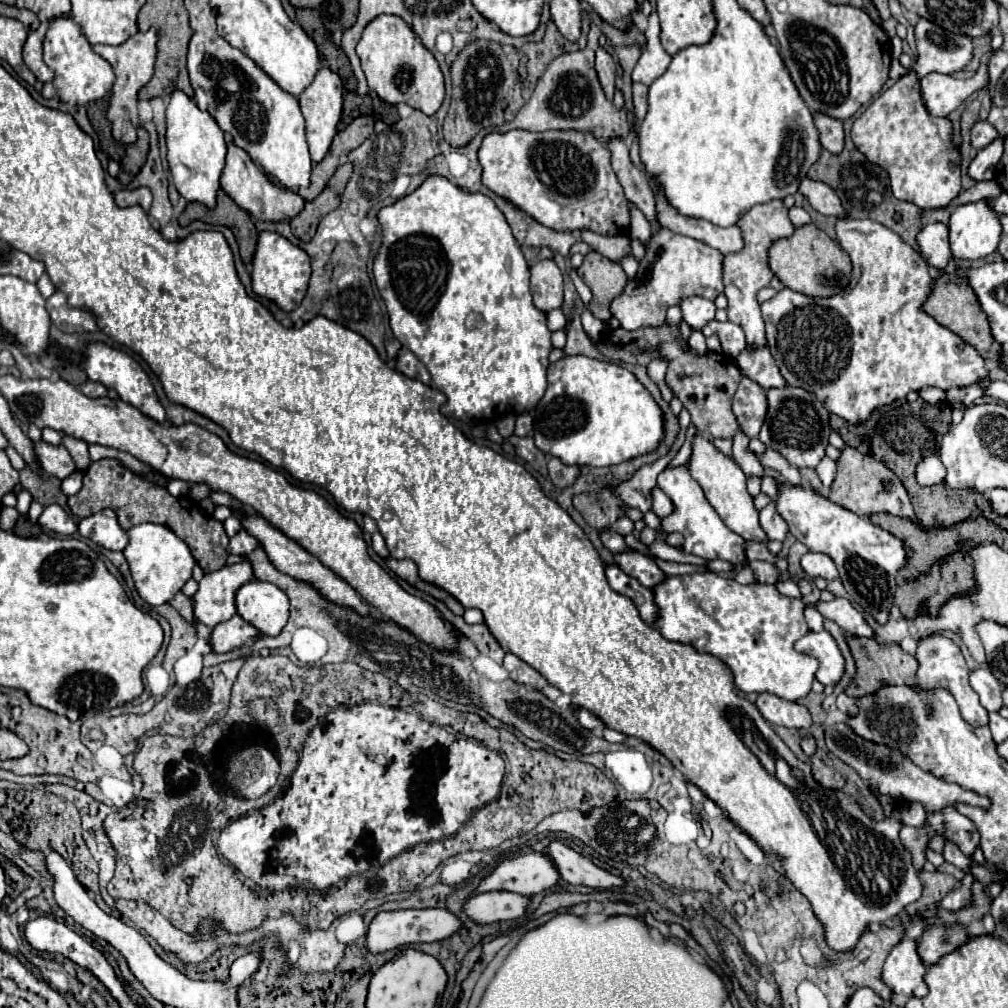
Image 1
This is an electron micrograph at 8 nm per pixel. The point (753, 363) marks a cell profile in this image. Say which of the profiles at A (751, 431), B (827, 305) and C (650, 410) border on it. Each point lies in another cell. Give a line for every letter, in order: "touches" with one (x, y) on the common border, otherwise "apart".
A: touches (754, 381)
B: touches (776, 364)
C: apart

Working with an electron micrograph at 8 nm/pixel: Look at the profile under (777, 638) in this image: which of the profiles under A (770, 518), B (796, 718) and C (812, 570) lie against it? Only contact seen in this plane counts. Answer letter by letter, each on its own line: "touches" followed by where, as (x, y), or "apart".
A: apart
B: touches (778, 696)
C: apart

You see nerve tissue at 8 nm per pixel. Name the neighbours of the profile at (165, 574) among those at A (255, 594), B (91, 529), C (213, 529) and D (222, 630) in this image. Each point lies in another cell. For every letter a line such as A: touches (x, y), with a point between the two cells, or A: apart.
A: apart
B: touches (128, 540)
C: touches (173, 532)
D: apart

